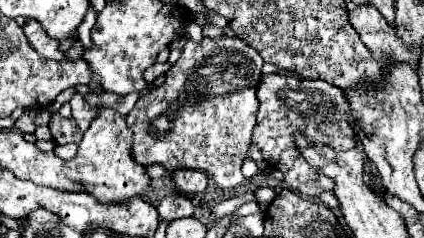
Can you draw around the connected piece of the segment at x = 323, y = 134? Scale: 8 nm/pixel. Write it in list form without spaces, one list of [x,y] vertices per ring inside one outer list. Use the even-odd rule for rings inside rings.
[[[266,74],[258,84],[258,122],[252,134],[252,142],[260,148],[264,160],[284,174],[284,184],[288,188],[298,190],[306,196],[320,196],[322,192],[332,192],[334,182],[322,176],[316,168],[310,168],[298,148],[294,148],[294,132],[306,132],[310,140],[318,140],[320,144],[330,144],[330,148],[338,148],[344,152],[346,148],[358,146],[356,124],[350,116],[348,100],[344,90],[324,82],[324,80],[306,80],[294,74]]]

